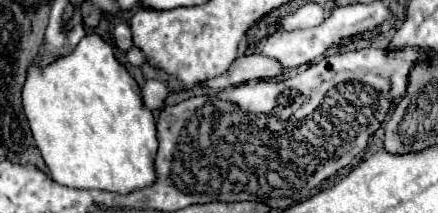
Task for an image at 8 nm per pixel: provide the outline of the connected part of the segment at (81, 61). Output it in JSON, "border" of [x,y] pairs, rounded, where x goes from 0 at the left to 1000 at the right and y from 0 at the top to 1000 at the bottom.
{"border":[[[221,136],[203,146],[158,258],[135,268],[103,315],[71,286],[48,465],[71,624],[121,850],[167,887],[244,887],[263,906],[299,906],[340,878],[354,850],[349,746],[358,718],[358,634],[349,531],[326,493],[313,380],[263,277],[258,221]]]}

